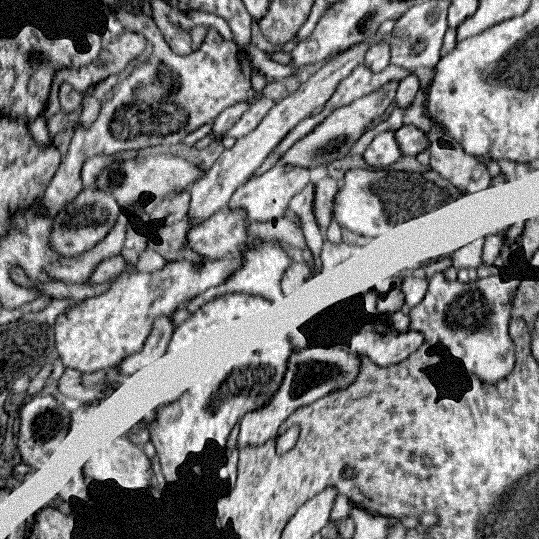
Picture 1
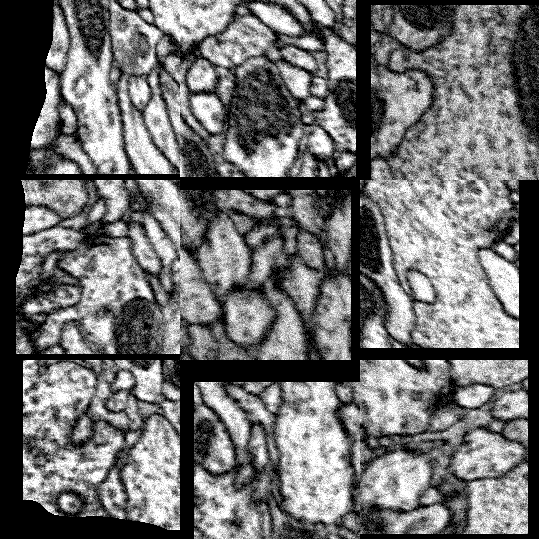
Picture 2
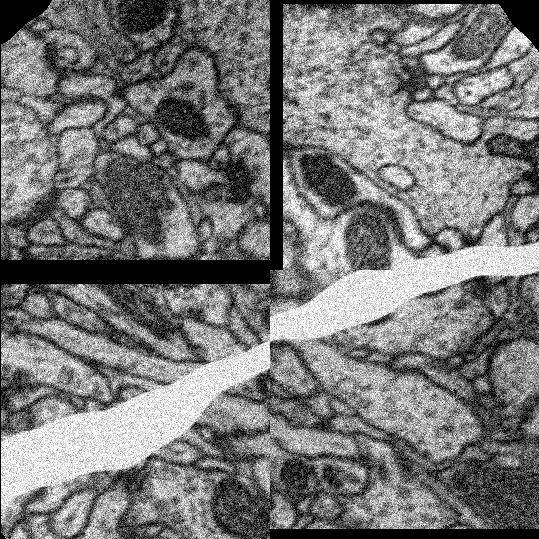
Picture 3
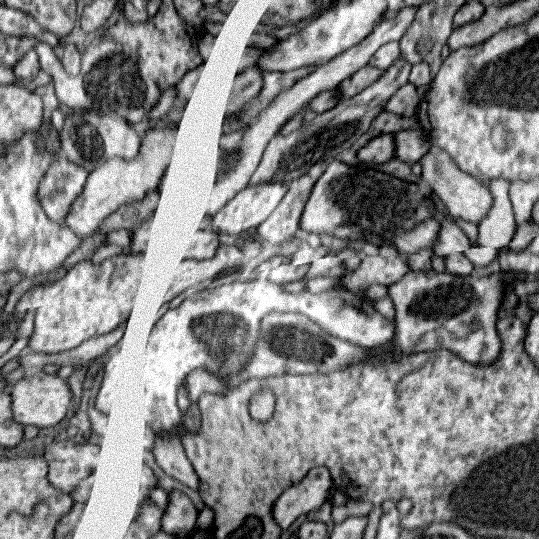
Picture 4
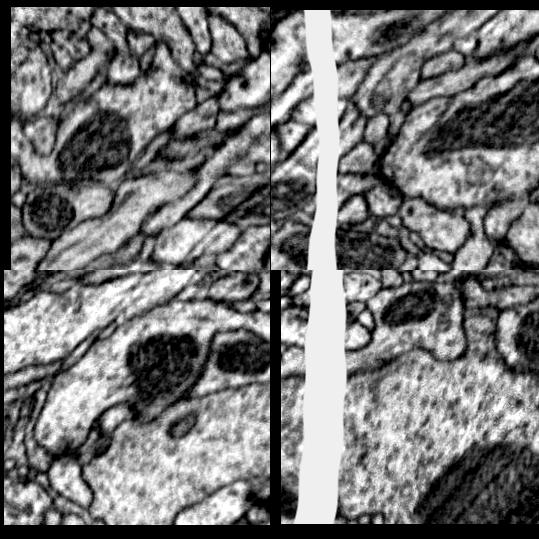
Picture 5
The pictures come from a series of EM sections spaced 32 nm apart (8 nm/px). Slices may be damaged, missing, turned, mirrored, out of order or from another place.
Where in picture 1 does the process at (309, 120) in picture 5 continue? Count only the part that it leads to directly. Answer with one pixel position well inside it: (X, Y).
(378, 58)

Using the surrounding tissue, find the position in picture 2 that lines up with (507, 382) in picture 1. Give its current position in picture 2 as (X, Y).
(438, 85)

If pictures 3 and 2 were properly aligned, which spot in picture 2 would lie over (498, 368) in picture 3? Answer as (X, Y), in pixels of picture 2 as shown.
(379, 468)

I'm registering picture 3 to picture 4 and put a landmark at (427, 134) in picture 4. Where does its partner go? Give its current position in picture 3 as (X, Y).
(53, 194)

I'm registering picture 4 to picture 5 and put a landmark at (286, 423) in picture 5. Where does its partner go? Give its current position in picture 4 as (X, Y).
(349, 415)

